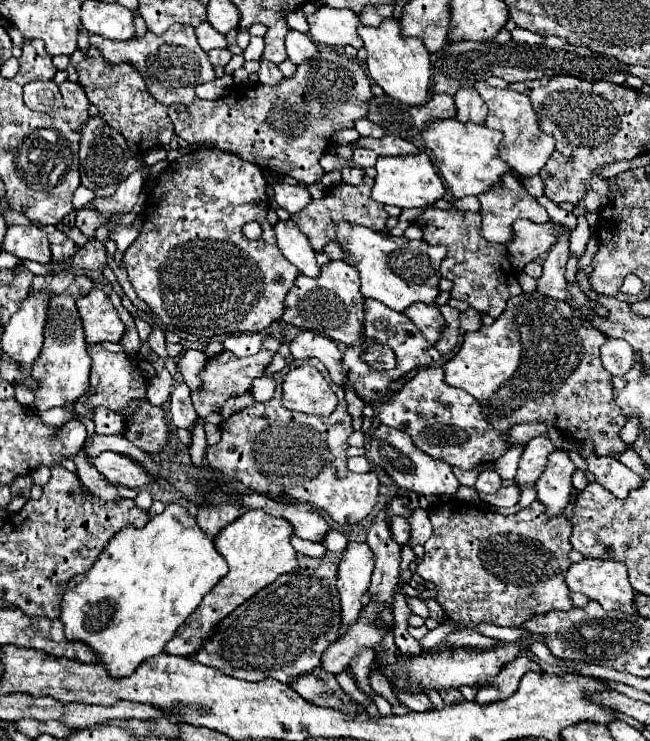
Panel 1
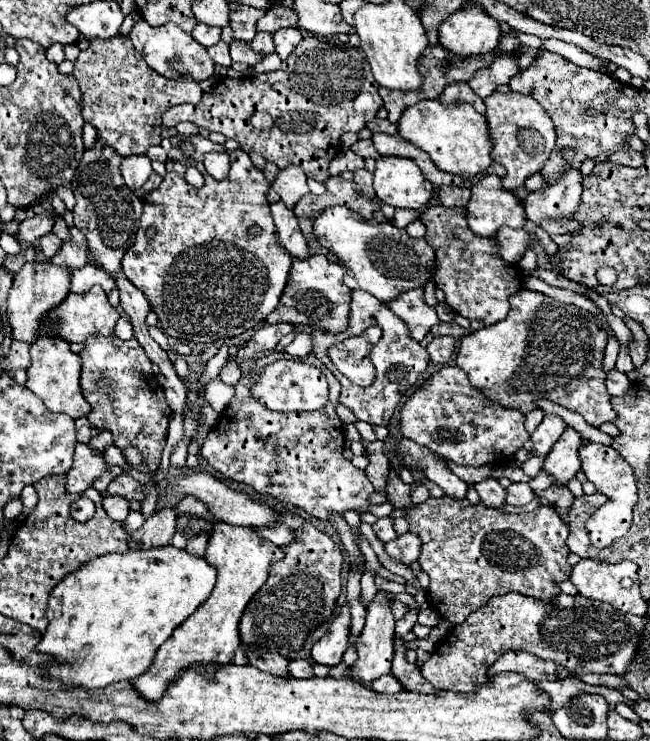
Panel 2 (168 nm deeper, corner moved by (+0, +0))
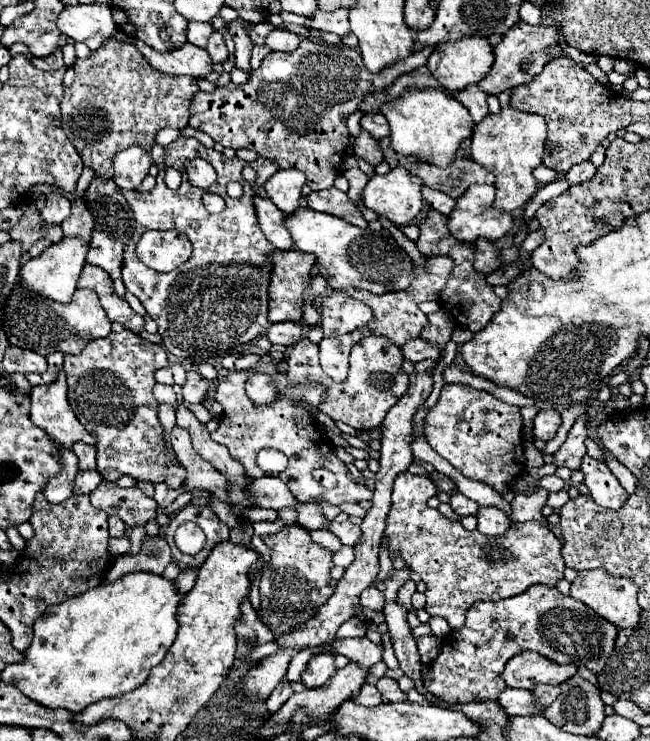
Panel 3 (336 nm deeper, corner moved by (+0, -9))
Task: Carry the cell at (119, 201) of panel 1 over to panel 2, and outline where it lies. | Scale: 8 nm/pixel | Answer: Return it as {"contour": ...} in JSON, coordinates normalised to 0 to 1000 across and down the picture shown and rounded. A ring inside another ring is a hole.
{"contour":[[[198,209],[186,217],[186,236],[198,255],[214,255],[232,236],[232,215],[226,209]]]}

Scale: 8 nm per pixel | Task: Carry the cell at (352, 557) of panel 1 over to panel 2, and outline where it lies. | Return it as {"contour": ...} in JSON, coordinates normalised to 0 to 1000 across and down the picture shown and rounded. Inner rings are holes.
{"contour":[[[531,814],[509,841],[506,852],[482,870],[478,876],[478,889],[491,897],[500,900],[515,900],[525,895],[528,881],[534,876],[534,857],[540,846],[540,830],[537,830],[537,816]]]}

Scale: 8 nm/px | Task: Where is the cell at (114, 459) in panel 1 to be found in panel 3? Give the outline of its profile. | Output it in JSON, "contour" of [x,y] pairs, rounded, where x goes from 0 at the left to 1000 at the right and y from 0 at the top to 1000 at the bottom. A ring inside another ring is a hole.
{"contour":[[[97,607],[97,634],[88,645],[78,645],[78,650],[72,650],[66,667],[78,680],[94,680],[103,672],[112,669],[112,650],[115,642],[122,640],[122,629],[118,629],[118,615],[112,607]]]}

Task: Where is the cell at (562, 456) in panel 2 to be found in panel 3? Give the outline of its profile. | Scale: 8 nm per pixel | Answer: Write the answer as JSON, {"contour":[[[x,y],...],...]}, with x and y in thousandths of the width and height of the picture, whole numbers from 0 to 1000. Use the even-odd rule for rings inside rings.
{"contour":[[[891,561],[882,572],[882,578],[872,586],[869,599],[851,613],[851,626],[854,629],[869,629],[875,634],[891,634],[894,618],[900,615],[900,599],[897,594],[903,591],[903,561]]]}

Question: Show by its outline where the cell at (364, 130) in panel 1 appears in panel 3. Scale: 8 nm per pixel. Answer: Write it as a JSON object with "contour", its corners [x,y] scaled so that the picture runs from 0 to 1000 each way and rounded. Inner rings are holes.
{"contour":[[[565,154],[565,157],[558,157],[555,173],[558,173],[562,178],[568,178],[568,181],[571,181],[574,186],[580,186],[580,189],[602,181],[598,167],[595,167],[595,162],[592,162],[589,154]]]}

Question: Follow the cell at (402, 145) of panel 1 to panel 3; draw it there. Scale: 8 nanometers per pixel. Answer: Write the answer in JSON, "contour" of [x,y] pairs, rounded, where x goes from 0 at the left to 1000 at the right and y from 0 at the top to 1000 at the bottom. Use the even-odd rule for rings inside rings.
{"contour":[[[586,186],[586,189],[583,189],[583,197],[586,197],[589,211],[592,211],[592,219],[595,219],[602,227],[620,224],[632,238],[642,238],[654,251],[669,254],[669,256],[675,256],[675,259],[685,259],[685,262],[694,265],[694,267],[712,265],[712,259],[715,259],[728,246],[734,246],[734,248],[758,248],[758,246],[762,246],[762,235],[752,232],[749,227],[743,227],[740,221],[734,221],[734,219],[725,213],[725,208],[722,208],[725,200],[722,200],[722,194],[725,194],[725,189],[715,192],[712,197],[706,197],[709,202],[706,202],[706,208],[703,208],[703,213],[700,213],[700,219],[697,219],[694,224],[688,224],[688,227],[669,227],[669,224],[657,224],[654,219],[645,219],[642,213],[620,213],[620,211],[611,213],[608,202],[605,202],[602,194],[598,194],[598,186]]]}

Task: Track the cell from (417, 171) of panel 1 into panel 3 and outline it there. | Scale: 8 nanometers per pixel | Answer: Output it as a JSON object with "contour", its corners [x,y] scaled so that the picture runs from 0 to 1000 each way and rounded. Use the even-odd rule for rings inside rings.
{"contour":[[[605,227],[598,235],[577,235],[565,246],[558,270],[565,281],[592,289],[611,305],[623,305],[651,281],[648,254],[651,246],[645,240],[635,240],[620,227]]]}

